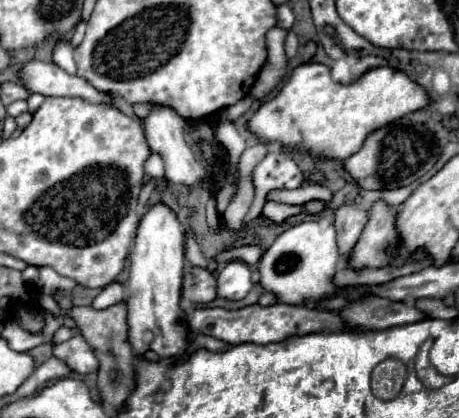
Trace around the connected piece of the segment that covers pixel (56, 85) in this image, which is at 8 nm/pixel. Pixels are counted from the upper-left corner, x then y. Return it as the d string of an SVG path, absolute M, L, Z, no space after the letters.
M28 60L26 64L22 64L16 76L30 92L38 92L42 96L78 96L94 104L110 102L110 98L104 92L84 82L84 78L70 76L52 62Z

